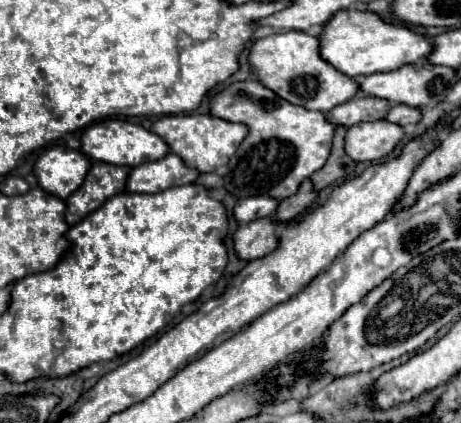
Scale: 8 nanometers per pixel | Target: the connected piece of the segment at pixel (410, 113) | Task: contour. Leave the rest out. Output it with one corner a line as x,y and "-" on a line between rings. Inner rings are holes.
392,103
392,109
386,115
386,121
398,123
402,127
406,127
410,123
420,123
420,119
422,119
422,113
418,107
406,107
402,103

